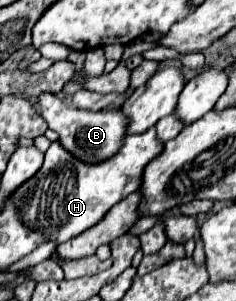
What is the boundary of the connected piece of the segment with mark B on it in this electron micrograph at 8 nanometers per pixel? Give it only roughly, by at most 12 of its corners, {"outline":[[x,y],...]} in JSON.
{"outline":[[39,94],[41,116],[85,162],[109,158],[125,138],[119,110],[87,112]]}

